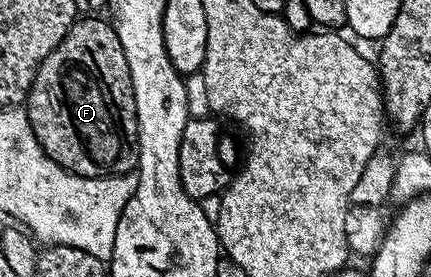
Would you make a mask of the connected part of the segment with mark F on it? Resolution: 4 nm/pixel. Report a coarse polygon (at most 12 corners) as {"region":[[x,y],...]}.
{"region":[[82,16],[38,65],[24,109],[81,178],[138,164],[124,48]]}

